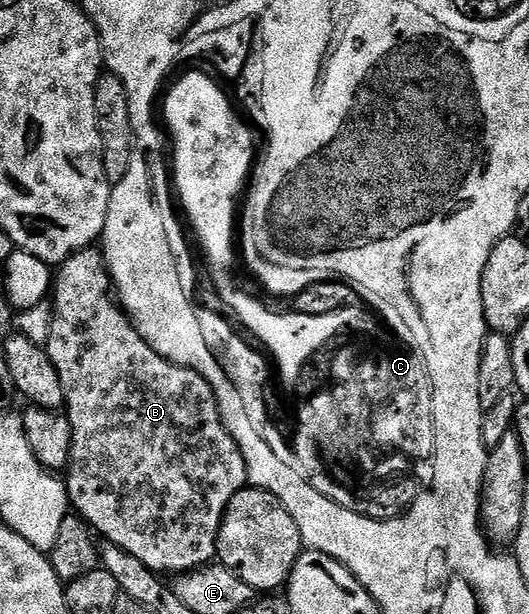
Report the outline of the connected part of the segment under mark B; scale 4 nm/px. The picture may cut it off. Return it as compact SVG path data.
M97 247L81 248L57 269L52 280L52 311L50 313L50 329L45 345L52 366L60 374L60 386L64 386L66 399L64 411L72 422L72 454L70 466L64 473L64 483L68 504L77 515L81 516L99 537L109 543L128 550L135 558L140 558L144 566L159 574L181 574L191 572L193 568L203 568L211 563L218 554L218 531L222 525L222 515L226 512L228 502L241 488L247 487L246 463L244 454L240 454L240 446L228 434L224 422L218 413L216 394L210 381L201 372L188 366L174 364L168 358L156 354L149 342L134 329L134 323L120 307L112 295L112 281L106 270L106 258Z

